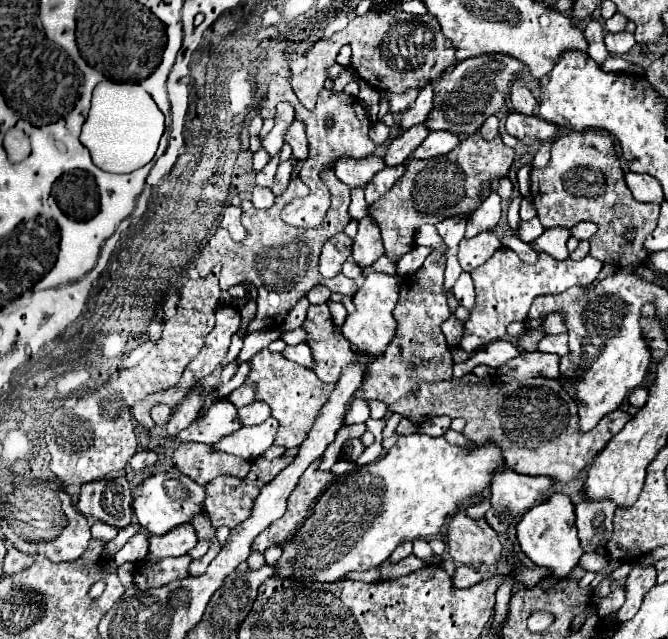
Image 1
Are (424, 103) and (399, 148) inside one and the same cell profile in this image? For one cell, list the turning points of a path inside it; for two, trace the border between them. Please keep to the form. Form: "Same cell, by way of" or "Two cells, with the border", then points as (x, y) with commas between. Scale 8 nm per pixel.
Two cells, with the border (399, 132), (408, 130), (409, 128), (411, 128), (411, 126), (415, 126), (415, 124), (425, 124)

